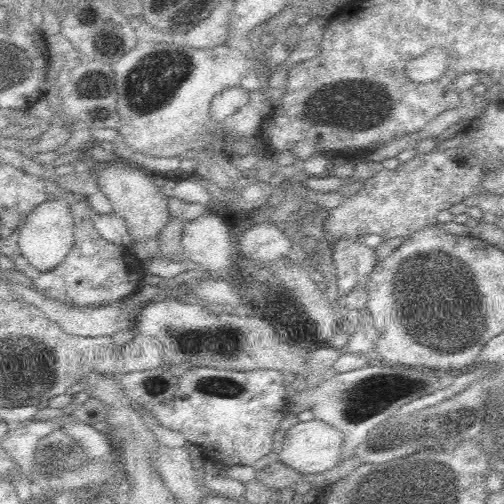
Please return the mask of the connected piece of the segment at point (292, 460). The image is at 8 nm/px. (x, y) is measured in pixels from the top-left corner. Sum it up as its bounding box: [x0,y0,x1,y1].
[278,420,344,478]

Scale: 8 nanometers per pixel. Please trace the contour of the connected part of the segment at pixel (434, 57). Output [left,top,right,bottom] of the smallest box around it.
[406,48,448,82]

